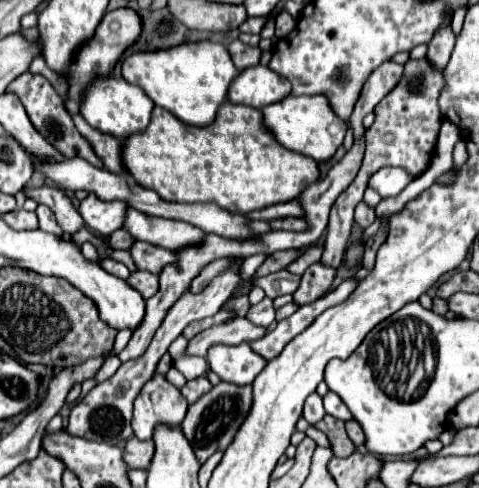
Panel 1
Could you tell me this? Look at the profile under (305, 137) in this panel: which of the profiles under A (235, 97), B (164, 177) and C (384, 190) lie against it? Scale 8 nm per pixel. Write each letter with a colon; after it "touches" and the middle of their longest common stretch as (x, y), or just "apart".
A: touches (275, 102)
B: touches (284, 145)
C: apart

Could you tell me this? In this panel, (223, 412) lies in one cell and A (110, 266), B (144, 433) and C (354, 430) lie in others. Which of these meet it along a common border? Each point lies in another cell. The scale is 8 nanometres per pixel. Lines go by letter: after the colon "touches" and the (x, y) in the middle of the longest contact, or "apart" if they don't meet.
A: apart
B: touches (185, 415)
C: apart

